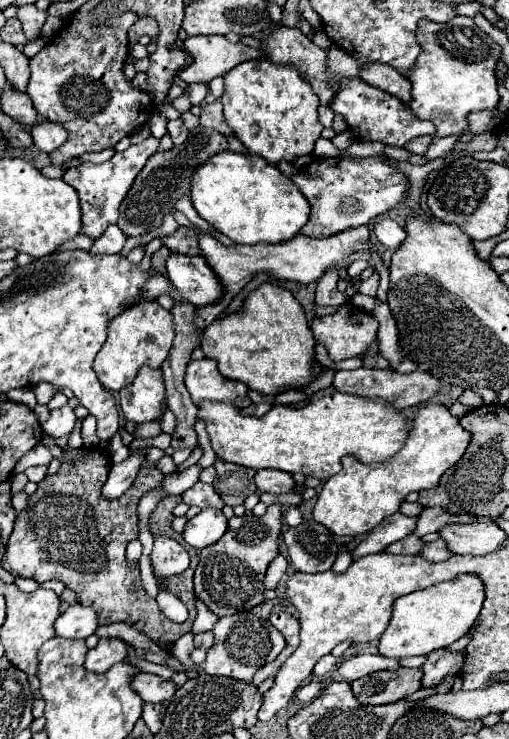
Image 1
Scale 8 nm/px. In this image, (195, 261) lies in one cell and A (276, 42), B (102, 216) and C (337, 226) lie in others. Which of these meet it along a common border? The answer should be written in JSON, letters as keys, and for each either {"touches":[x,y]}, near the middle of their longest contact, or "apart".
{"A":"apart","B":"apart","C":"apart"}

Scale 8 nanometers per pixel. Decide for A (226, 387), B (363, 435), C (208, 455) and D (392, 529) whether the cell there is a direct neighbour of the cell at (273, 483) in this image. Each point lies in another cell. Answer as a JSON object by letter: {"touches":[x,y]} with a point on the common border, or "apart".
{"A":"apart","B":{"touches":[275,468]},"C":"apart","D":"apart"}

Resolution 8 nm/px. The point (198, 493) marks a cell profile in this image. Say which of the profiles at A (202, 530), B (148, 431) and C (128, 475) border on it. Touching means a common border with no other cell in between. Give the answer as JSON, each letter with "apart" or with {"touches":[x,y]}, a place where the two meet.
{"A":{"touches":[212,507]},"B":"apart","C":"apart"}

